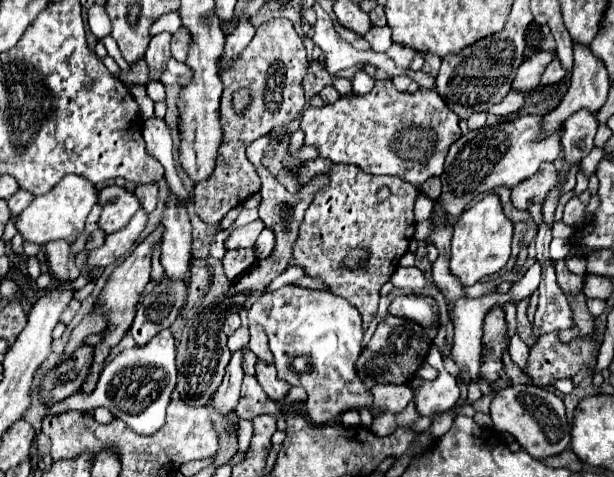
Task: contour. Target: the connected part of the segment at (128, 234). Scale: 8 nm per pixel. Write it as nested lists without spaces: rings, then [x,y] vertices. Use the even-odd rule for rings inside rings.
[[[138,210],[124,228],[108,234],[106,240],[104,240],[104,244],[100,248],[90,250],[88,252],[88,260],[86,260],[90,278],[92,278],[92,270],[96,266],[98,268],[100,266],[106,268],[106,266],[112,266],[112,264],[122,262],[132,252],[132,248],[138,242],[142,230],[146,228],[146,222],[148,222],[148,212]]]

